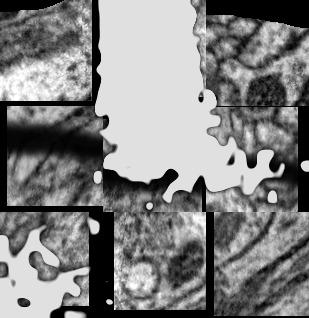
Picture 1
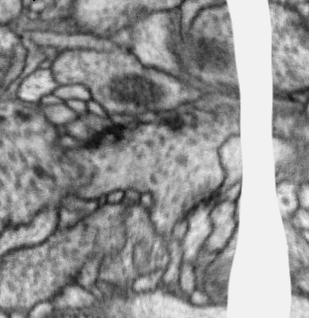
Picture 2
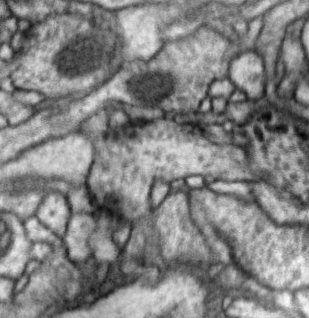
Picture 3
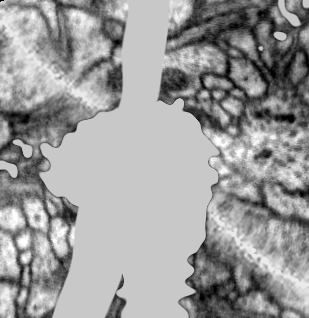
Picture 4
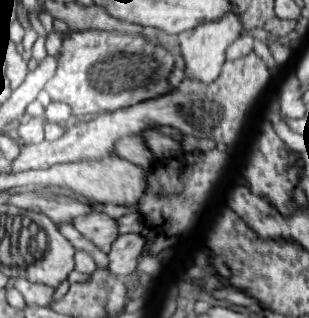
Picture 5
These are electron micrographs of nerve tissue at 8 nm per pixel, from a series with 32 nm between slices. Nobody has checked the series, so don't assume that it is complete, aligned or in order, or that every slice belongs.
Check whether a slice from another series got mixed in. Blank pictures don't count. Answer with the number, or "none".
1

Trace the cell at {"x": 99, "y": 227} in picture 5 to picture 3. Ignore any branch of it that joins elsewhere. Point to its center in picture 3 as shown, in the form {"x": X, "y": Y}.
{"x": 54, "y": 211}

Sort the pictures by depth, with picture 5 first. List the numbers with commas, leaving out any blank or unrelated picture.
5, 3, 2, 4

